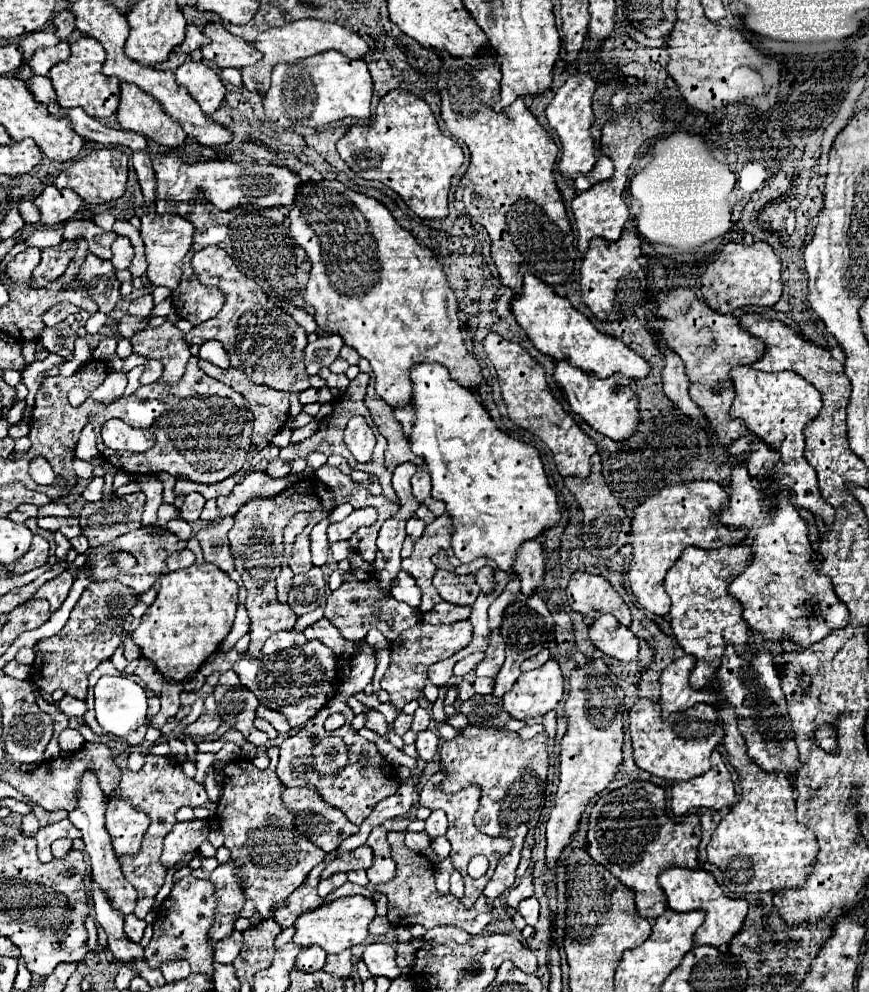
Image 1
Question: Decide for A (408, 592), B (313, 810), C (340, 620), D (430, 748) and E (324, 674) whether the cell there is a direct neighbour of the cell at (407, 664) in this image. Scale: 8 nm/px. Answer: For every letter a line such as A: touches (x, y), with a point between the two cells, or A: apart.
A: apart
B: apart
C: touches (401, 633)
D: apart
E: apart

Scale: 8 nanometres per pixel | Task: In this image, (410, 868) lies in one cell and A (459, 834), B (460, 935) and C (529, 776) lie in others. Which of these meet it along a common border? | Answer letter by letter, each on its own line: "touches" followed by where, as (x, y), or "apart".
A: touches (472, 905)
B: touches (453, 925)
C: touches (487, 900)

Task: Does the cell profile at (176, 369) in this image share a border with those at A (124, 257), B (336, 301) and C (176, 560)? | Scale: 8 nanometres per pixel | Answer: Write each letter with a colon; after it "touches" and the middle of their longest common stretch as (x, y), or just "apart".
A: apart
B: apart
C: apart

